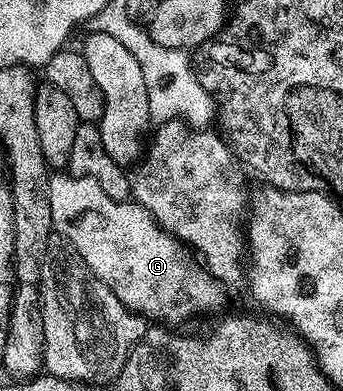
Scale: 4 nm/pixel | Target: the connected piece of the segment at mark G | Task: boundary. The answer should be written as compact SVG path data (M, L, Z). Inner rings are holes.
M55 173L48 178L49 185L49 213L51 214L51 226L56 236L62 237L66 242L73 245L73 249L77 249L77 253L81 253L81 257L85 261L85 265L89 265L92 273L104 285L111 290L117 297L117 301L121 301L121 305L125 305L130 311L137 315L143 316L144 320L150 321L155 325L172 325L171 323L187 323L190 319L195 319L198 315L207 315L210 311L219 311L223 307L223 302L226 301L227 295L224 284L216 279L214 275L207 269L206 266L183 243L181 243L175 236L165 230L163 226L157 222L145 210L142 205L134 201L120 201L118 199L111 199L109 193L105 193L105 189L101 189L101 185L97 185L97 181L93 181L89 177L75 177L70 173Z

